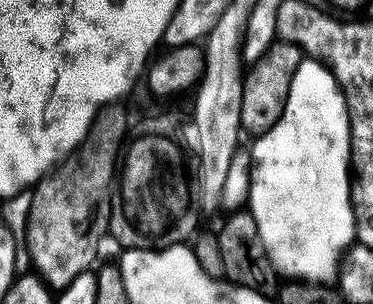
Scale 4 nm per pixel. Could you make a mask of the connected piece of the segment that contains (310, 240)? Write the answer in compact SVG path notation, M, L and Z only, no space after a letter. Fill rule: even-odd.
M304 57L297 72L293 72L293 84L281 120L277 120L269 132L258 135L254 142L255 147L249 150L252 164L249 209L253 220L257 220L257 232L261 232L267 259L280 275L285 274L286 279L334 283L349 247L356 241L357 231L355 208L351 205L351 121L347 115L347 101L330 68L318 58Z

